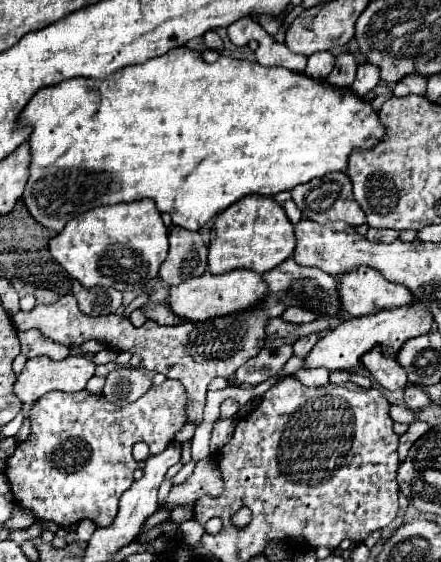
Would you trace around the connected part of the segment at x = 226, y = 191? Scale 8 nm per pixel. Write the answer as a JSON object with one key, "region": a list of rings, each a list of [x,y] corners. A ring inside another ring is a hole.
{"region":[[[176,47],[168,51],[166,55],[148,59],[146,63],[124,67],[112,73],[108,79],[76,77],[76,79],[66,79],[58,85],[42,87],[24,107],[24,113],[20,115],[18,123],[32,129],[28,137],[32,157],[30,157],[30,177],[24,189],[24,205],[40,225],[56,233],[64,229],[70,215],[76,217],[100,205],[114,205],[114,203],[134,201],[134,199],[144,199],[144,197],[154,199],[160,213],[170,213],[174,225],[184,227],[188,231],[198,231],[202,225],[210,221],[210,217],[218,215],[220,211],[230,207],[230,203],[236,203],[246,195],[268,195],[270,197],[284,189],[292,189],[300,183],[308,183],[314,177],[324,177],[326,173],[332,173],[332,171],[346,171],[348,155],[352,153],[352,149],[356,147],[370,149],[384,135],[384,129],[378,121],[378,113],[372,109],[370,103],[364,103],[350,89],[334,89],[326,81],[310,79],[304,73],[294,73],[284,67],[262,67],[256,61],[238,61],[238,59],[230,59],[224,55],[216,63],[206,63],[200,51],[192,51],[188,47]]]}

